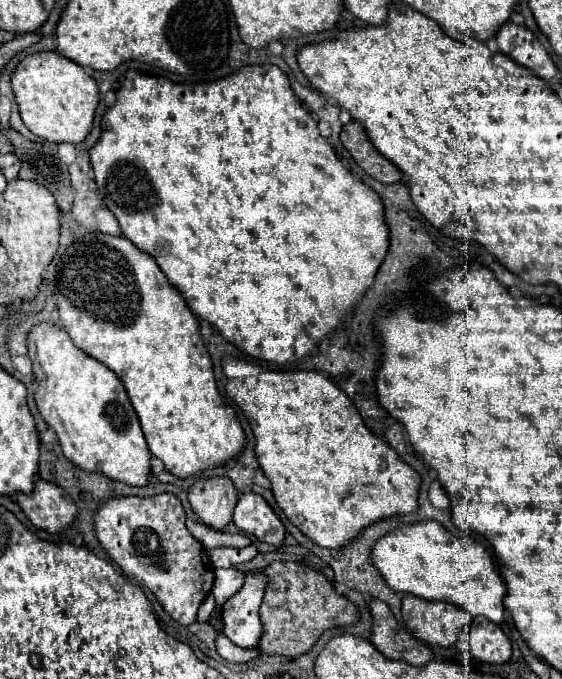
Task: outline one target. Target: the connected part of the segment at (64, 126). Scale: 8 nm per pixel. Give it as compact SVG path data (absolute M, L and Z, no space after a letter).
M56 51L28 55L12 75L12 89L24 125L40 139L50 143L82 143L88 137L100 91L90 71L82 65Z

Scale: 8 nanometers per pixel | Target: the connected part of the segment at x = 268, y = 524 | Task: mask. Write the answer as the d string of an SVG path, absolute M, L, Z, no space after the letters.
M252 491L240 495L238 505L234 509L234 523L242 531L252 533L258 541L264 541L270 545L284 543L284 537L286 537L284 523L272 511L272 507L264 501L264 497Z

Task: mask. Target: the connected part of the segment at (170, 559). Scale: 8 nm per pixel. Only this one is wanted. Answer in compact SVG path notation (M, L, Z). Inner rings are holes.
M172 493L156 497L114 497L94 513L96 537L126 577L154 593L164 611L180 625L196 621L198 607L212 591L214 567L204 545L186 529L186 513Z

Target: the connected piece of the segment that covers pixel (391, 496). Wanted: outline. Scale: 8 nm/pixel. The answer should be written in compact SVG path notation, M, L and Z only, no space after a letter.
M224 357L222 361L224 367L224 375L228 377L226 383L226 393L230 399L234 399L240 409L244 411L244 415L248 417L252 431L256 435L256 457L260 461L260 467L264 471L264 475L272 481L272 493L276 497L278 507L284 511L284 515L290 519L290 523L294 523L306 537L310 537L316 545L320 547L328 547L328 549L338 549L344 545L354 543L362 531L382 519L394 517L394 515L404 515L404 513L412 513L418 509L418 489L420 489L420 475L406 463L402 461L402 457L398 457L396 449L392 449L386 441L382 441L380 437L376 437L362 421L358 409L354 407L354 403L346 397L346 393L342 389L338 389L324 373L320 371L264 371L258 365L252 365L248 361L242 359L234 359L234 357Z

